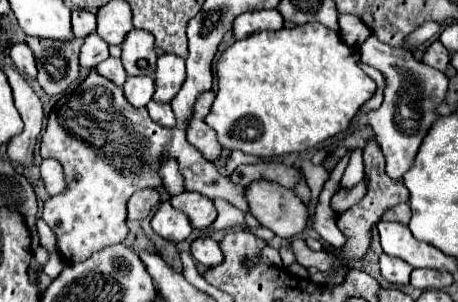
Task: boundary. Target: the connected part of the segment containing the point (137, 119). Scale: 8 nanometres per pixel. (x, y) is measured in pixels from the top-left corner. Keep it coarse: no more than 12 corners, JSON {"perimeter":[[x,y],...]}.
{"perimeter":[[96,70],[52,108],[40,154],[66,190],[44,202],[78,264],[128,236],[126,202],[162,186],[248,212],[220,176]]}

